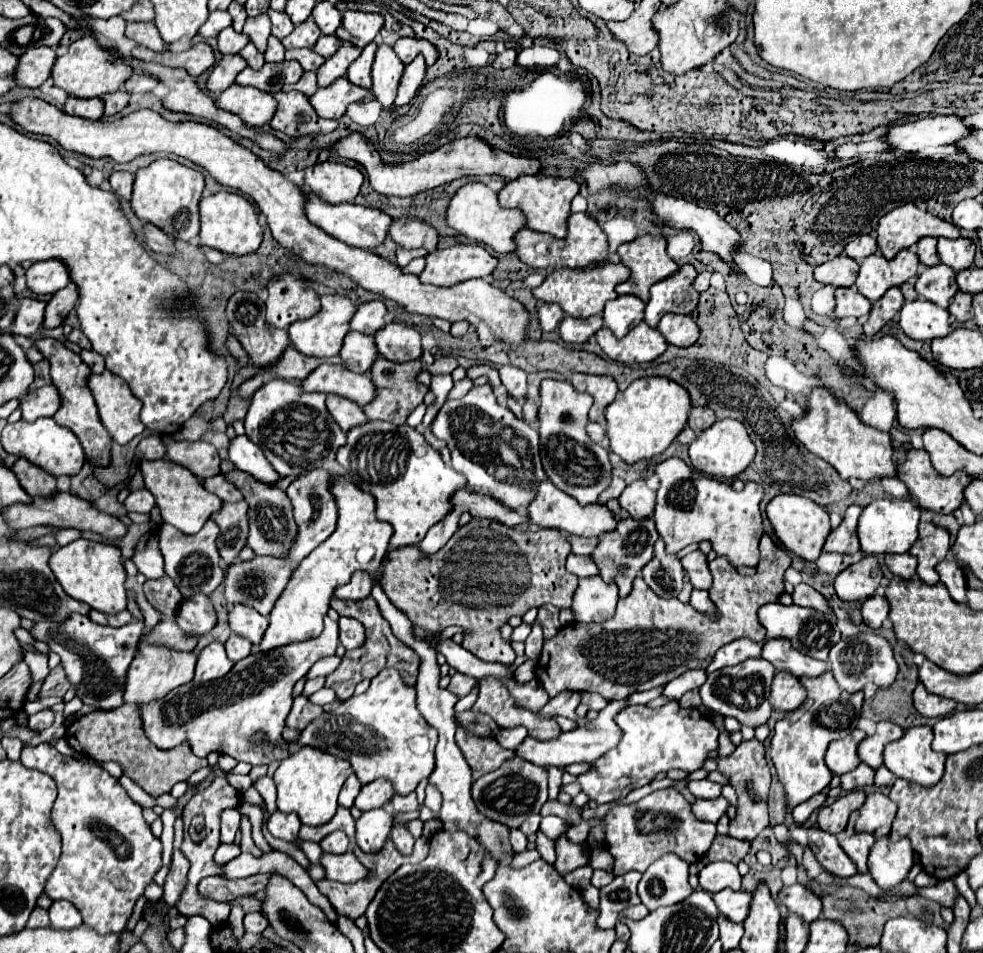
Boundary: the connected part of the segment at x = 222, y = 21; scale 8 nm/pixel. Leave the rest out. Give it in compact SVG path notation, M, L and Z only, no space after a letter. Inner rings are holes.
M217 10L217 12L211 12L211 14L209 14L207 22L199 28L199 34L201 34L203 38L217 36L217 34L219 34L223 28L227 28L227 26L231 26L229 12L221 12L221 10Z

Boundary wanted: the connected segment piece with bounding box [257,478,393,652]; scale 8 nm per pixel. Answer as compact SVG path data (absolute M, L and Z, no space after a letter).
M337 478L337 484L333 484L333 496L339 508L337 530L293 570L287 588L275 602L275 608L269 616L269 628L257 646L259 652L269 652L293 642L317 638L323 632L323 618L331 608L329 602L333 598L333 590L341 584L347 584L351 572L375 572L381 566L393 528L387 522L379 522L375 518L375 498L343 478Z

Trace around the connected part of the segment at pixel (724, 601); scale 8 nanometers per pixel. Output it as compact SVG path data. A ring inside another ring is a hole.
M763 534L760 549L761 562L757 566L757 572L747 578L739 576L737 570L731 564L727 564L727 560L715 558L713 562L709 562L709 570L713 576L709 596L717 608L717 616L713 618L709 614L697 612L691 604L683 604L677 598L673 600L657 598L655 592L649 592L649 588L645 588L641 576L637 576L637 580L633 582L633 592L625 598L619 598L613 618L605 620L603 624L577 624L575 628L567 626L559 630L555 638L545 640L543 652L537 660L539 668L535 670L535 678L543 684L545 692L551 698L557 696L559 692L573 690L573 692L597 692L607 700L625 700L633 692L651 690L651 688L669 684L673 678L685 674L687 670L705 670L709 662L713 660L715 652L721 646L737 638L749 638L755 642L763 642L765 628L761 628L757 620L757 610L763 604L779 602L779 596L785 592L783 574L791 566L791 558L787 550L783 550L769 538L769 534Z

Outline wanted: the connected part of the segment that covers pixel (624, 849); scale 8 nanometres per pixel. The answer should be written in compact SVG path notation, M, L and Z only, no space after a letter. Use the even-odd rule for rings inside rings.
M655 790L635 804L617 804L605 816L605 848L613 856L613 874L621 876L629 870L645 872L647 866L665 852L677 854L687 864L699 862L715 838L715 826L695 818L689 802L675 790Z

